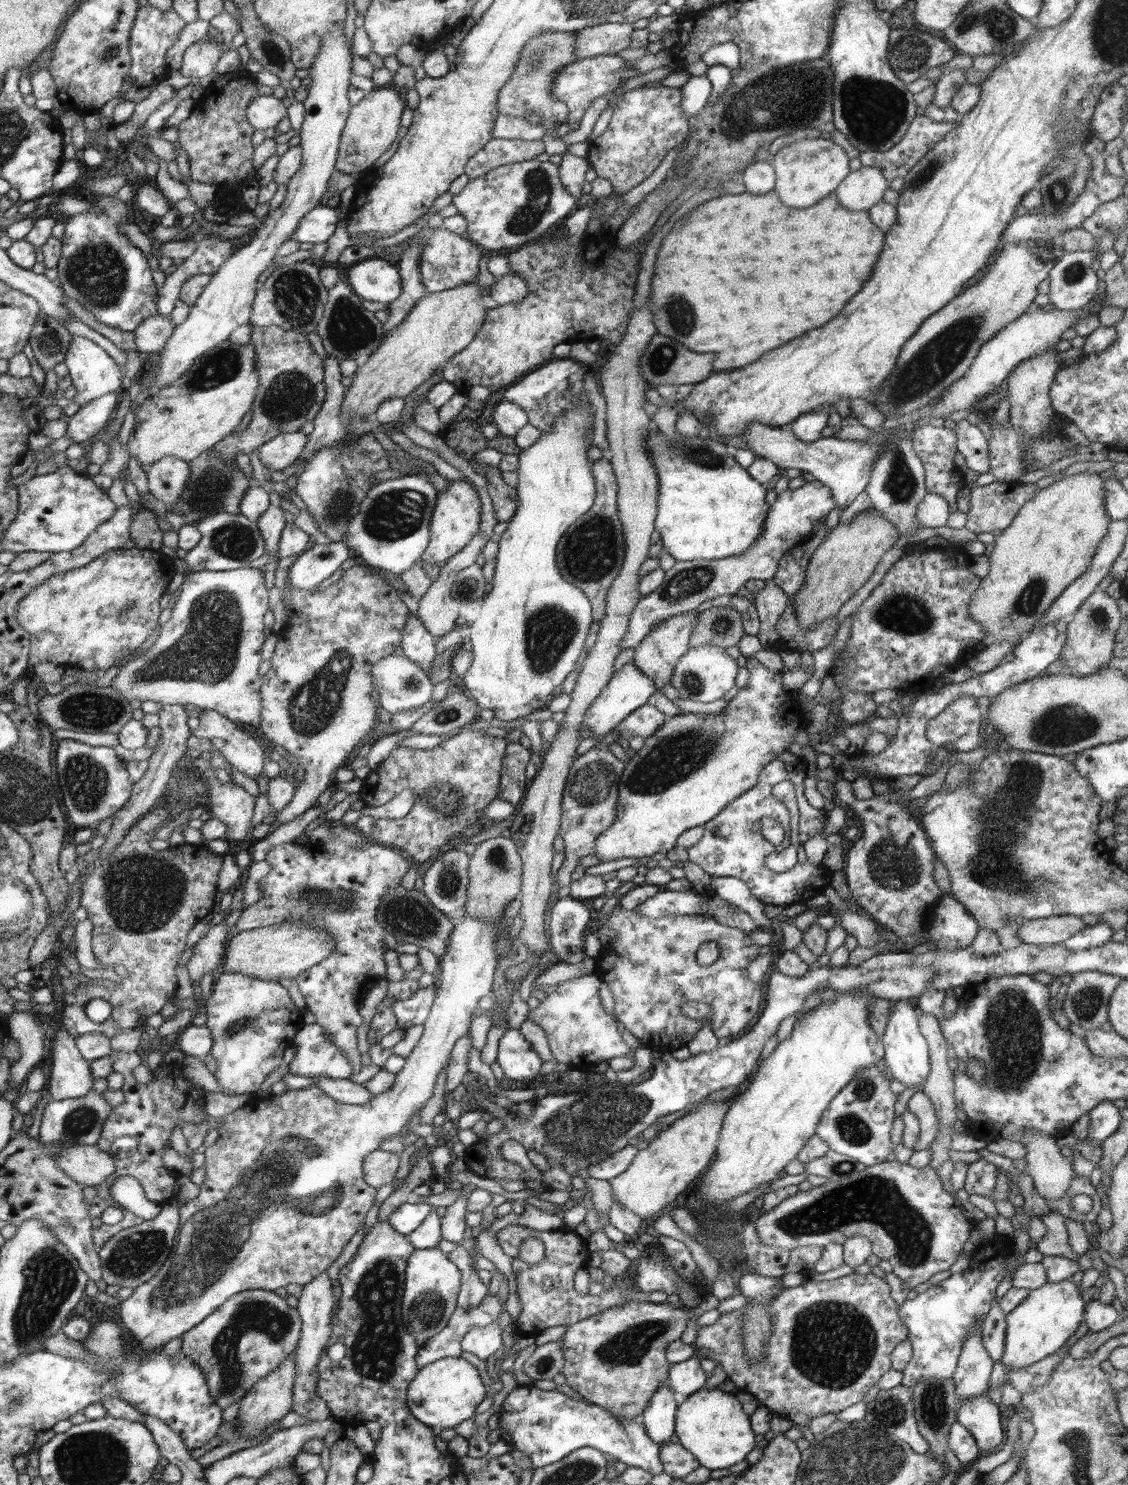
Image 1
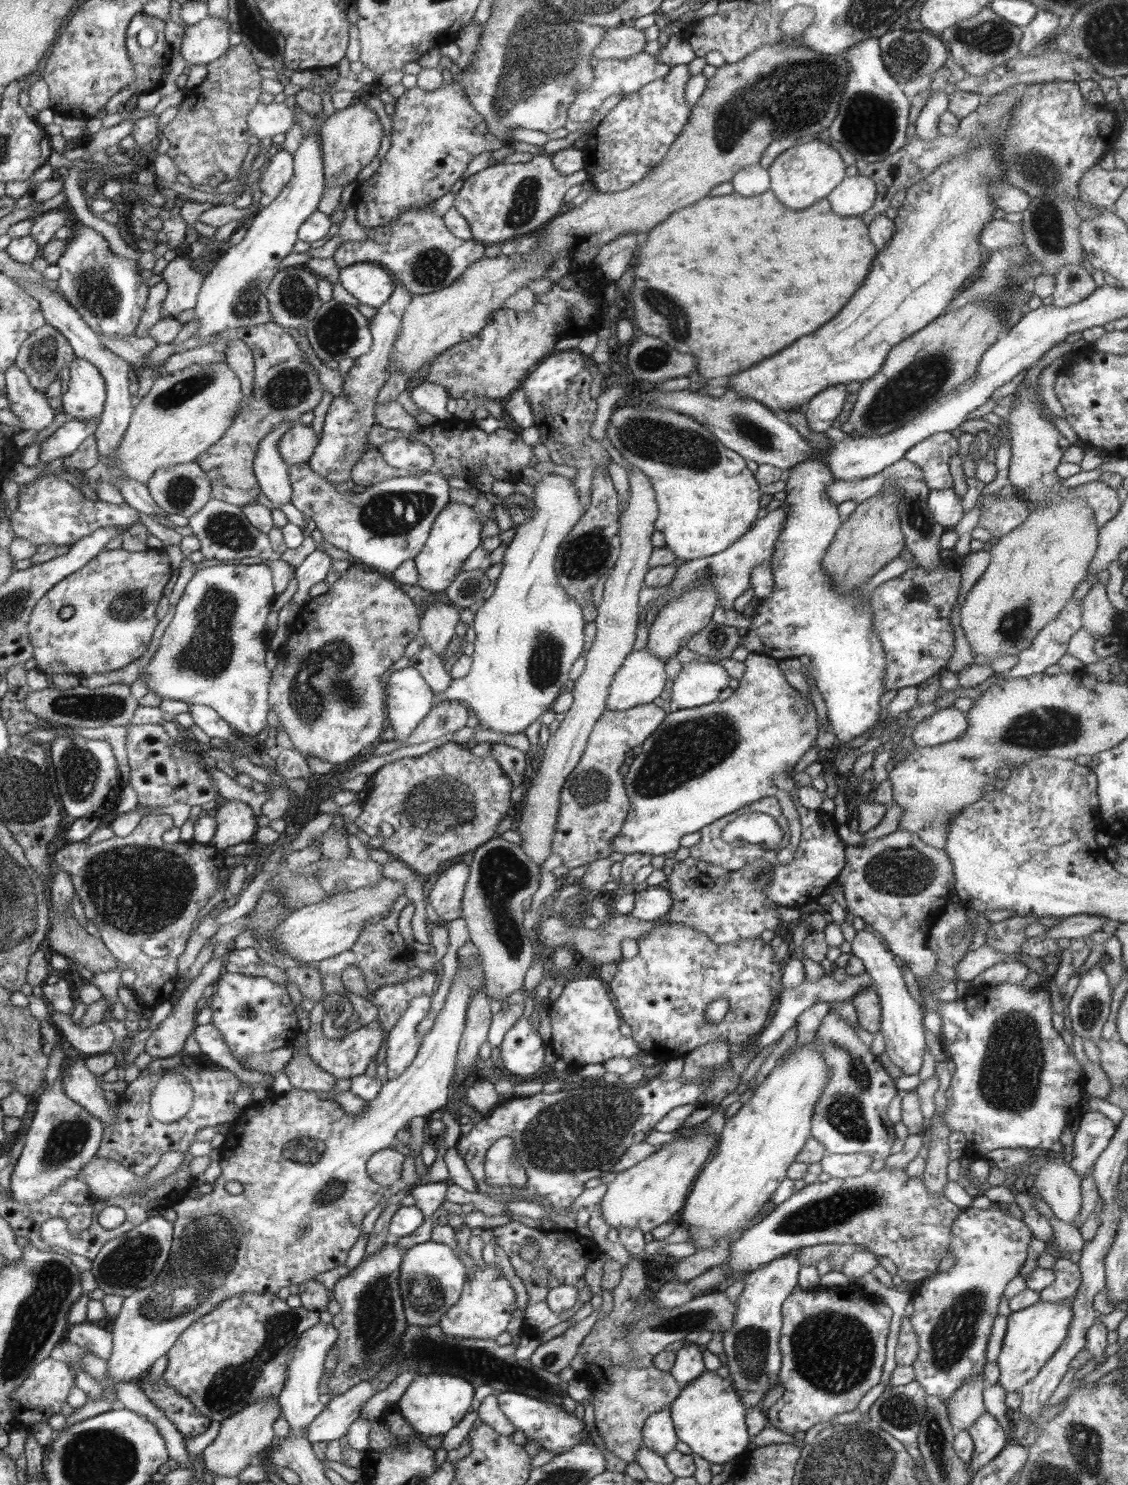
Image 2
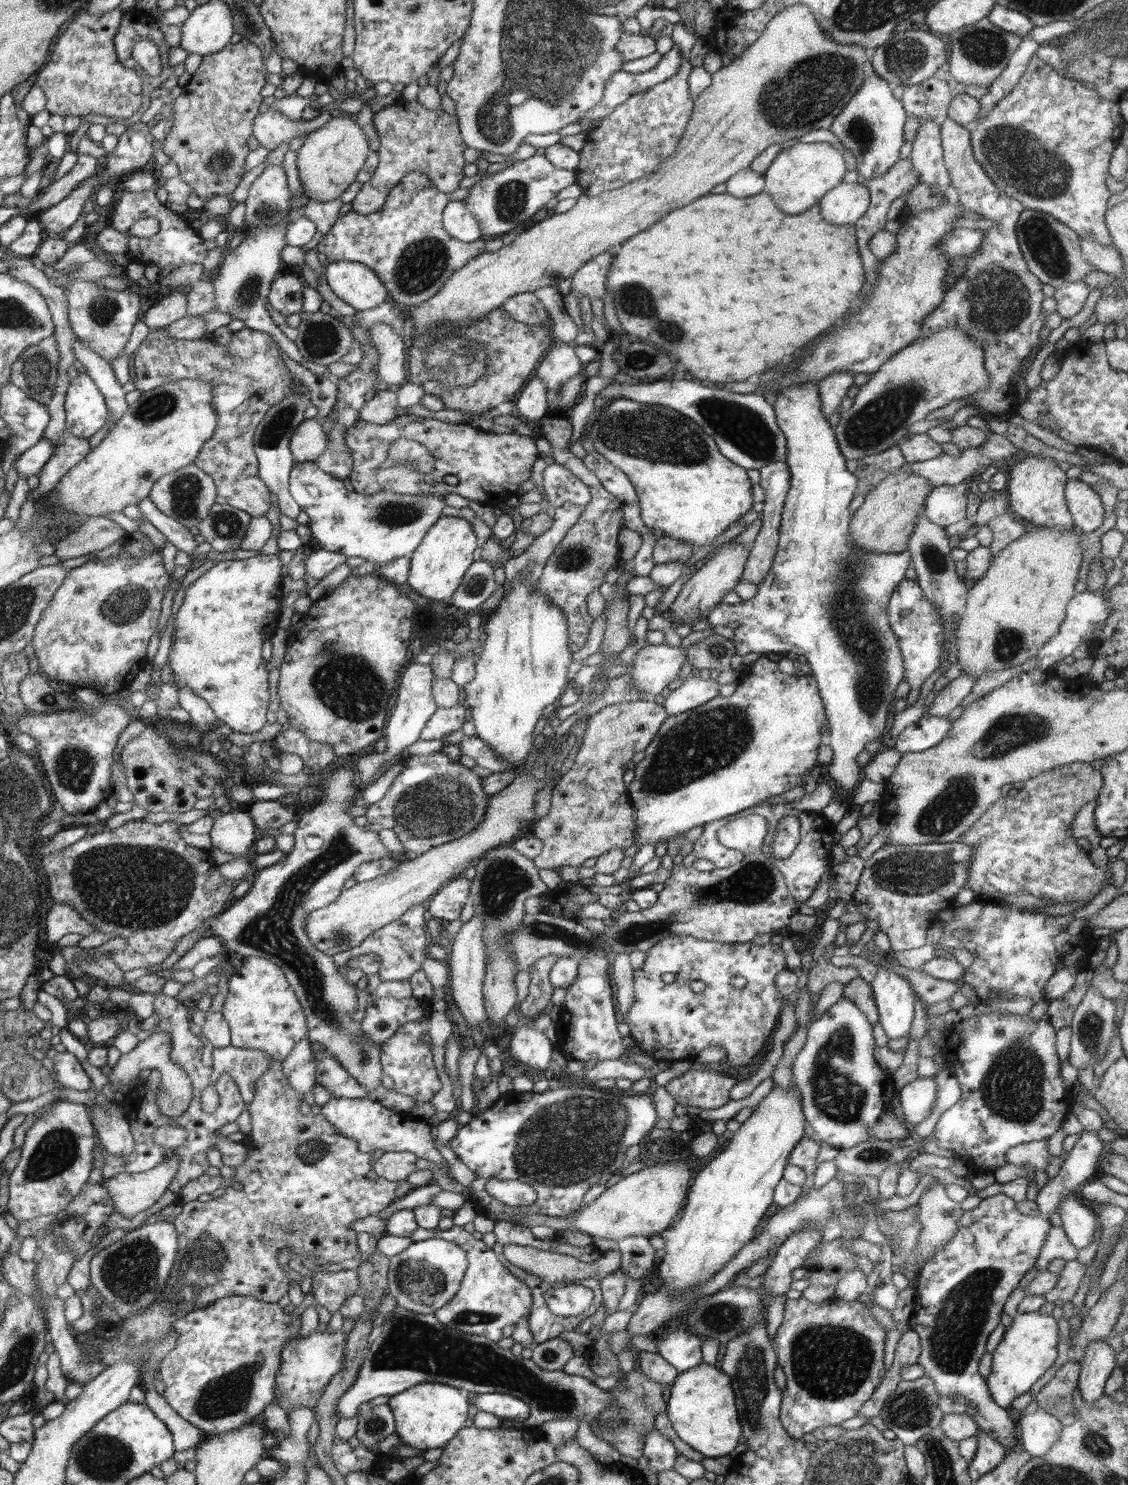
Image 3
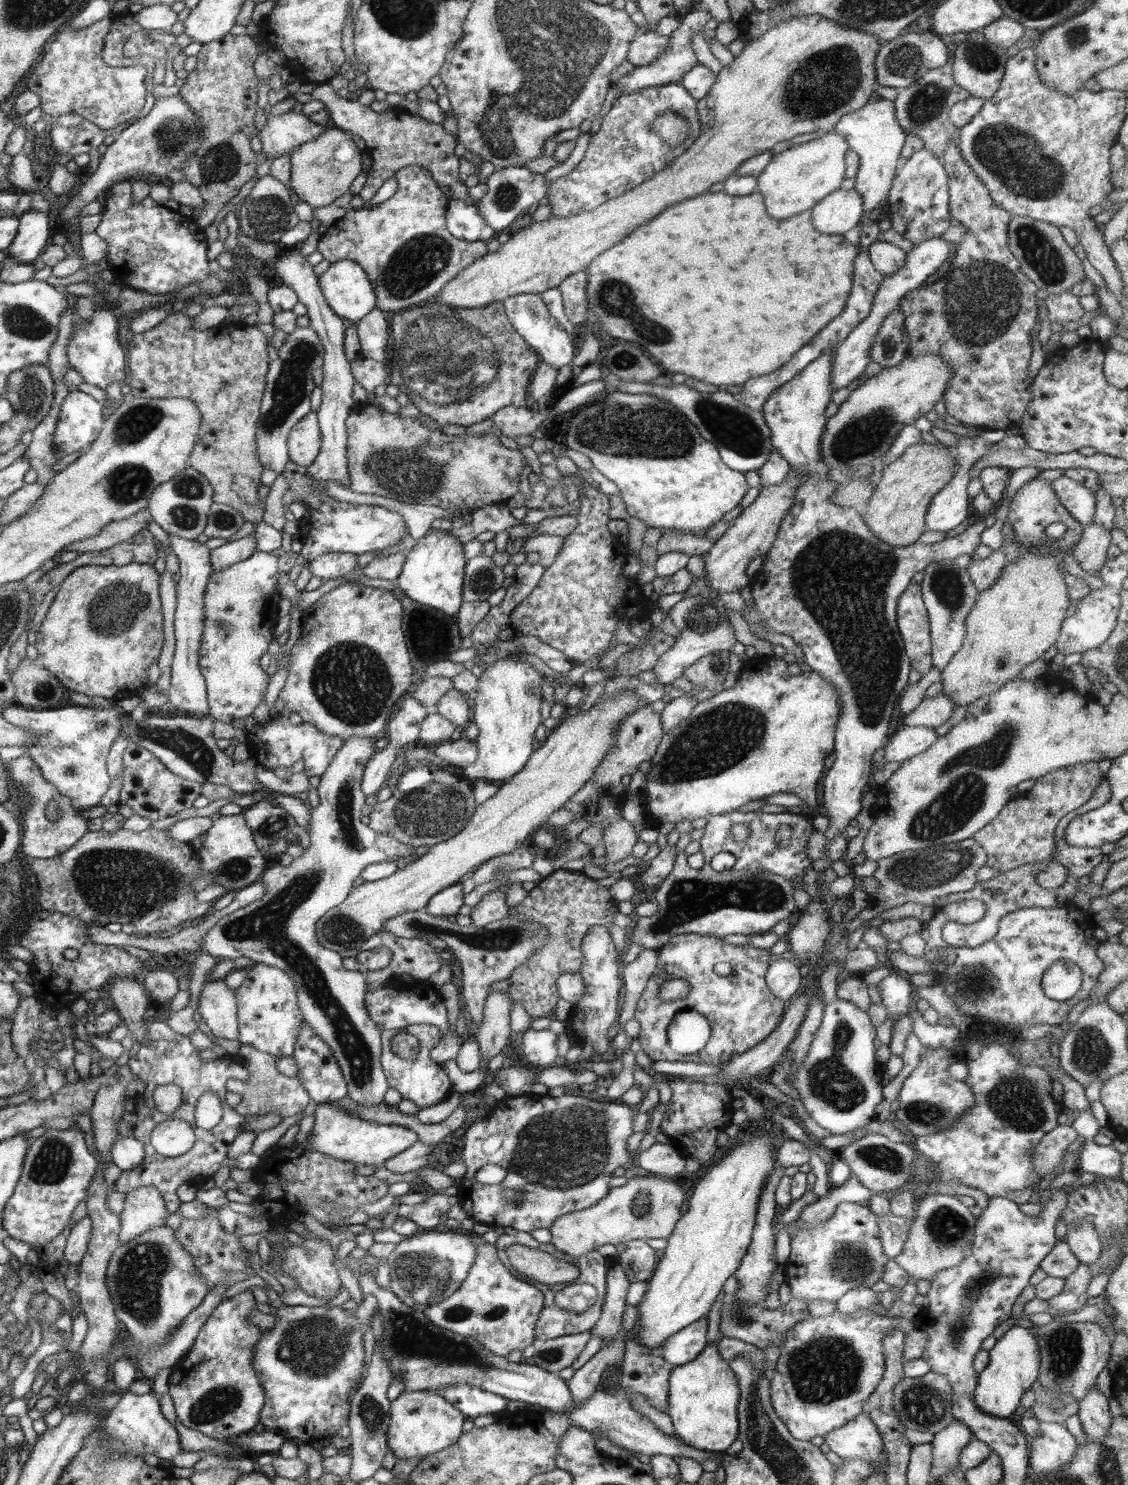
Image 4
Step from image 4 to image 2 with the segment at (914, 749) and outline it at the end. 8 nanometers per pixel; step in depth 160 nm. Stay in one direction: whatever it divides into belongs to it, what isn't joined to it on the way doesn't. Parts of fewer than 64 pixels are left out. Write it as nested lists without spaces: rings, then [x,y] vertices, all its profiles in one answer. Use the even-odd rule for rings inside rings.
[[[946,707],[915,724],[911,739],[916,747],[939,746],[960,738],[968,726],[967,713]]]

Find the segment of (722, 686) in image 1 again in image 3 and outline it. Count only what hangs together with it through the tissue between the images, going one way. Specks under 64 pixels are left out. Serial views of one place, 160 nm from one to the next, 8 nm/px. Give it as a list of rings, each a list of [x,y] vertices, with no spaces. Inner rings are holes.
[[[690,674],[680,687],[671,690],[670,695],[664,699],[663,705],[668,716],[676,716],[712,700],[719,695],[719,688],[720,685],[716,680],[710,677]]]

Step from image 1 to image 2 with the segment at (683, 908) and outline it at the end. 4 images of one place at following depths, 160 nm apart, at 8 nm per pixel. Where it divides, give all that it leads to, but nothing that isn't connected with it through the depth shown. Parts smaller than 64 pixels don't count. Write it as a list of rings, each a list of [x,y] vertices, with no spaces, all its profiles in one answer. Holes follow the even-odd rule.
[[[648,887],[635,894],[634,909],[630,915],[642,920],[656,920],[672,908],[672,897],[666,888]]]

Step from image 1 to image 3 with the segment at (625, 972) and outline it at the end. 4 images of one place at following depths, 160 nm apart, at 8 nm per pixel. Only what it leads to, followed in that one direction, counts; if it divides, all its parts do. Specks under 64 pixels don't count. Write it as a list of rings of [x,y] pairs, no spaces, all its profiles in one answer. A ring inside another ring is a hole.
[[[672,934],[663,938],[658,944],[649,948],[646,952],[645,965],[636,968],[633,972],[633,993],[635,1001],[624,1015],[625,1021],[630,1026],[630,1037],[636,1043],[636,1049],[647,1053],[656,1061],[694,1061],[699,1052],[706,1050],[708,1046],[718,1045],[724,1048],[726,1056],[725,1064],[732,1068],[746,1067],[754,1060],[754,1056],[764,1048],[770,1039],[770,1033],[774,1030],[778,1016],[787,1005],[788,1000],[782,997],[776,988],[776,975],[787,968],[784,951],[781,945],[771,942],[762,946],[745,943],[723,943],[686,936],[684,934]],[[673,972],[677,979],[671,984],[662,981],[662,974]],[[734,976],[746,978],[746,985],[737,988],[732,984]],[[694,980],[702,980],[706,984],[704,991],[694,993],[690,984]]]

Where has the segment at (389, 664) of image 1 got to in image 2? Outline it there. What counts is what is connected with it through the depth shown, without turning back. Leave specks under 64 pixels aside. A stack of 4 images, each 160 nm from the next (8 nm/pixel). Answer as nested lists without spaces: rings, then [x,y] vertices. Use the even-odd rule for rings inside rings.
[[[412,665],[390,674],[387,707],[395,740],[405,741],[427,718],[436,705],[435,693],[421,672]]]

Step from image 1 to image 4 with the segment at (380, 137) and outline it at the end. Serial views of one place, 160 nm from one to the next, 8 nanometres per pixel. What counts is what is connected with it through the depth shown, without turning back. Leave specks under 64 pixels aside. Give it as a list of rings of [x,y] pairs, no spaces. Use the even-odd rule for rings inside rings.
[[[330,126],[320,137],[300,145],[290,155],[291,175],[289,187],[300,200],[312,208],[331,205],[332,202],[350,192],[352,183],[362,172],[360,149],[350,138],[350,133]]]

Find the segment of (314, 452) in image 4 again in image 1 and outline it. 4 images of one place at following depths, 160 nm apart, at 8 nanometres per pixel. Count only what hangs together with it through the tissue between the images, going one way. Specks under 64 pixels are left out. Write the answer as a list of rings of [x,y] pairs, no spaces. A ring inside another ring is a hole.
[[[304,432],[282,433],[265,442],[256,454],[270,472],[282,470],[299,460],[308,441]]]

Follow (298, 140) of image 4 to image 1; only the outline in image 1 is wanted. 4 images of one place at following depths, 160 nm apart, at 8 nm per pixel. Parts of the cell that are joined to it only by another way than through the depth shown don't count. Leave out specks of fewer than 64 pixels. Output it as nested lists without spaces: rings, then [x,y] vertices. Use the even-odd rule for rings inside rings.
[[[260,95],[247,106],[246,116],[255,130],[268,130],[274,128],[278,120],[286,118],[286,106],[273,95]]]

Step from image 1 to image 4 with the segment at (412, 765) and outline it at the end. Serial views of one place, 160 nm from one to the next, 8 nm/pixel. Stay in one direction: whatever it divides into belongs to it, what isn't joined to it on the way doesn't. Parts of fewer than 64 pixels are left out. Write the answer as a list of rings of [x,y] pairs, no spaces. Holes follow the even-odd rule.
[[[419,762],[415,768],[406,769],[391,789],[391,798],[374,806],[368,827],[415,847],[439,845],[460,834],[476,812],[473,786],[460,772],[433,771]]]

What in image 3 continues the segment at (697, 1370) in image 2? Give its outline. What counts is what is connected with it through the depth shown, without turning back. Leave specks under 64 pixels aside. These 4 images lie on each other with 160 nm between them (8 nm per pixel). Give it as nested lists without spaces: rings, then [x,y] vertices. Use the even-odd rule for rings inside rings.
[[[684,1329],[662,1332],[656,1338],[657,1353],[676,1371],[686,1372],[703,1363],[701,1345],[704,1339]]]

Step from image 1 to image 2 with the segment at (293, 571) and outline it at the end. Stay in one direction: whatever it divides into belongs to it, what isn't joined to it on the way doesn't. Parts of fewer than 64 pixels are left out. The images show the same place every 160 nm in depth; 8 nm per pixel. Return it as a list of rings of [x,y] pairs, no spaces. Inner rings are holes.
[[[318,550],[312,552],[293,572],[298,587],[291,601],[300,606],[308,602],[310,600],[310,588],[314,584],[322,582],[326,578],[326,574],[330,572],[330,568],[332,568],[332,558],[328,554]]]

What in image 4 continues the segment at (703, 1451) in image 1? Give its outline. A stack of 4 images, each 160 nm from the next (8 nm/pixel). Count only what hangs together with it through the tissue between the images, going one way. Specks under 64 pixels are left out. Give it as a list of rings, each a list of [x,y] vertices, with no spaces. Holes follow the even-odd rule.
[[[717,1343],[707,1344],[695,1359],[684,1366],[675,1366],[670,1372],[667,1413],[672,1419],[675,1434],[685,1443],[713,1453],[730,1453],[730,1448],[739,1435],[737,1408],[740,1389],[736,1376],[728,1366],[729,1362],[722,1358]]]

